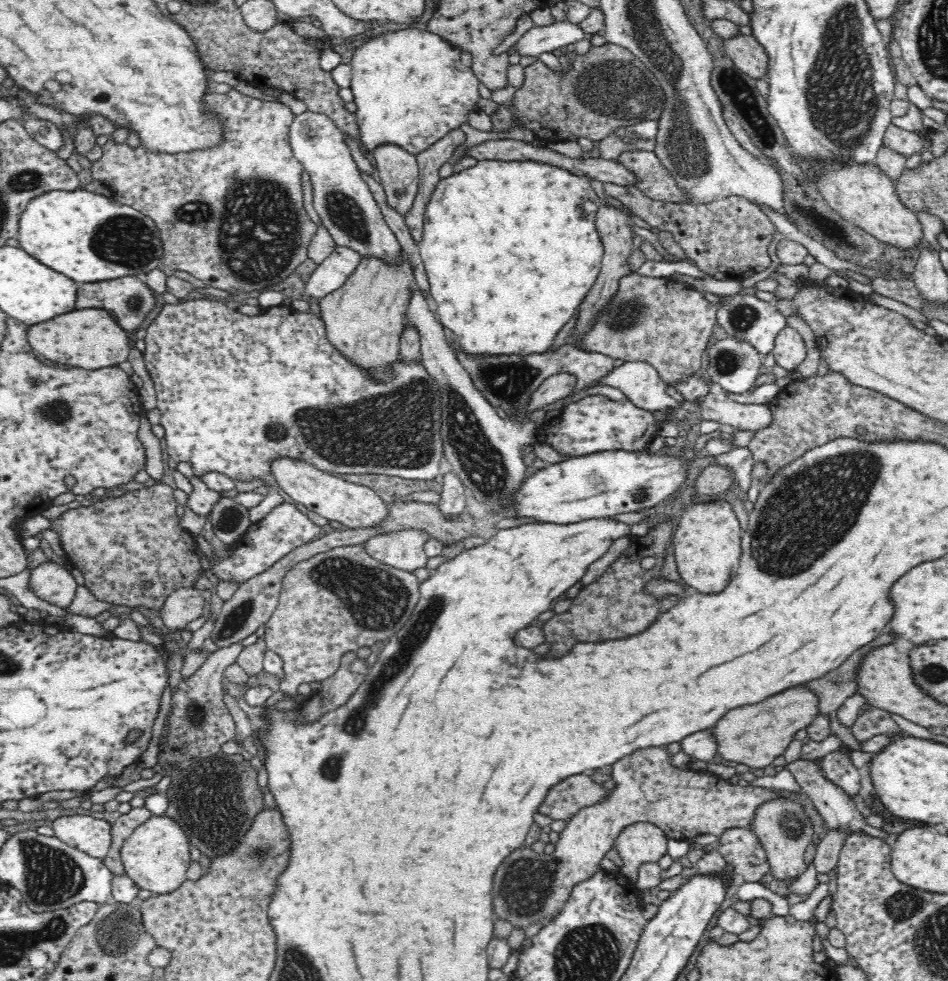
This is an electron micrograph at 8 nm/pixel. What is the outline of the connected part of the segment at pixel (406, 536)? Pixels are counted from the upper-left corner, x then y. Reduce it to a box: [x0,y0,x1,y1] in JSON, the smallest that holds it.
[364,529,433,572]

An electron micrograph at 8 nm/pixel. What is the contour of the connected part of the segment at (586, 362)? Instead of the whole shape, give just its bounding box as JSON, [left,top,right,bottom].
[445,328,614,424]

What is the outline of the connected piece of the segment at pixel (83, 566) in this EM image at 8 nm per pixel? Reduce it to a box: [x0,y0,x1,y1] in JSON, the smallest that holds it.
[51,482,201,609]

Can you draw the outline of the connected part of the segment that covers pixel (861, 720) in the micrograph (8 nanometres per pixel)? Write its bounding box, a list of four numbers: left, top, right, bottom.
[851,704,900,741]

